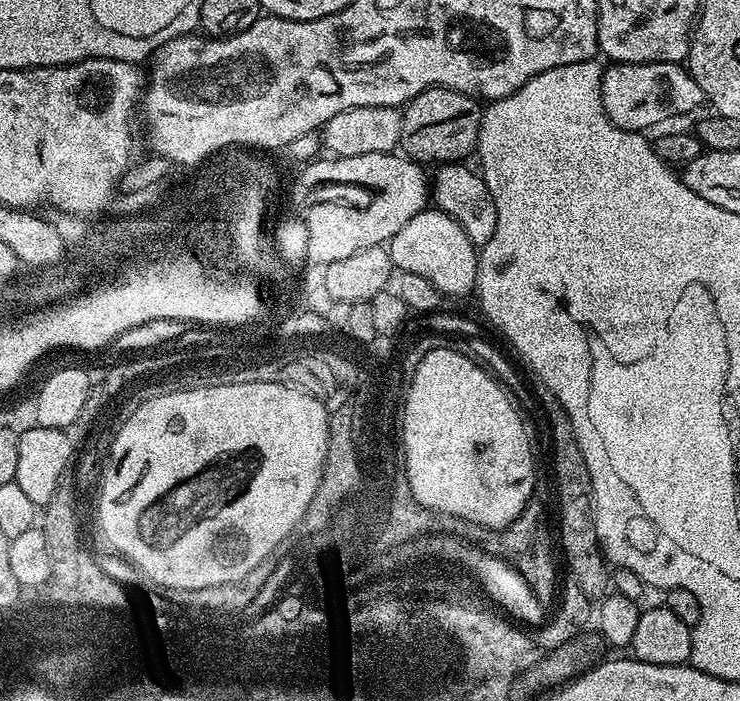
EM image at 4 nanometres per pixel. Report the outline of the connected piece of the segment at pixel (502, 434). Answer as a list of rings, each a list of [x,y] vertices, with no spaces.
[[[446,348],[431,350],[418,363],[417,372],[412,377],[412,384],[409,385],[407,396],[404,400],[404,419],[407,423],[407,452],[409,458],[409,476],[412,479],[412,486],[415,488],[416,496],[425,504],[432,504],[435,507],[448,508],[448,511],[459,512],[464,516],[473,516],[473,519],[487,521],[488,524],[504,524],[504,521],[512,519],[512,516],[519,518],[523,508],[533,499],[532,487],[536,484],[536,460],[532,457],[532,444],[528,441],[529,429],[523,422],[517,420],[515,412],[508,407],[504,396],[489,383],[484,376],[477,372],[476,368],[468,364],[467,360],[461,360],[454,355],[453,351]]]

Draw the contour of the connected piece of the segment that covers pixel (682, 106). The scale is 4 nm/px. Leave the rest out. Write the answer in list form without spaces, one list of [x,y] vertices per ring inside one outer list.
[[[665,60],[646,64],[613,63],[605,67],[600,93],[610,122],[627,132],[643,133],[648,130],[644,128],[656,128],[675,116],[684,116],[706,104],[702,86],[688,75],[687,67],[679,63],[668,64]]]

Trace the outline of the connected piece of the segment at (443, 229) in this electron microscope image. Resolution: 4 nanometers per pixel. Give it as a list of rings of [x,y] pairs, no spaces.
[[[425,210],[414,214],[387,245],[393,269],[418,274],[439,290],[441,297],[472,296],[476,286],[478,248],[466,238],[466,230],[454,222],[452,216],[439,210]]]

